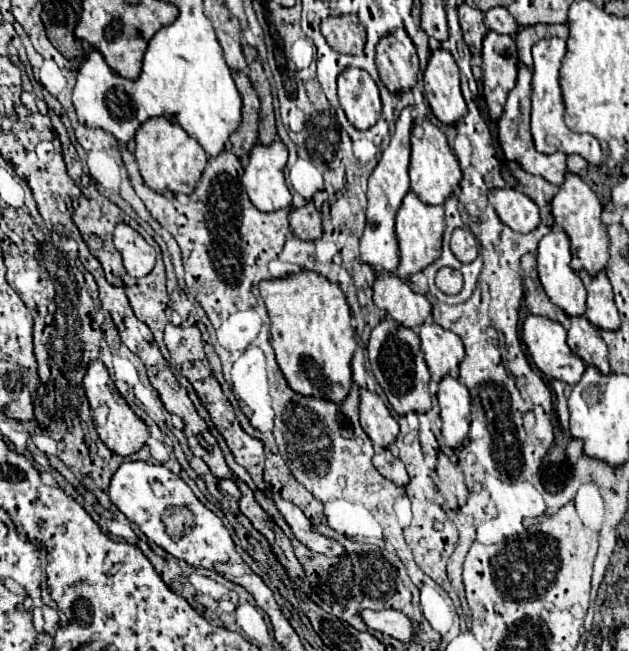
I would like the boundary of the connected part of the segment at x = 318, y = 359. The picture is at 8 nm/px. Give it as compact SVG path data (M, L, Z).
M300 271L284 279L270 279L260 283L260 295L266 303L272 321L272 347L280 371L284 373L290 389L302 397L316 397L332 403L342 403L352 387L352 357L356 351L356 331L352 327L352 313L342 289L326 277Z

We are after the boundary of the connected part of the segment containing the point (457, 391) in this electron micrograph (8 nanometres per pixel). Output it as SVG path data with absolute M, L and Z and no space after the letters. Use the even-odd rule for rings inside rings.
M444 375L438 383L438 403L442 417L442 435L448 447L456 449L468 437L470 427L470 393L466 385L452 377Z

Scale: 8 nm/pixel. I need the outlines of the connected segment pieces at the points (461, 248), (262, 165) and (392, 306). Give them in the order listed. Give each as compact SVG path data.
M456 229L452 233L452 241L450 241L452 253L458 257L460 263L470 263L478 257L478 243L472 235L470 229Z
M280 139L270 147L254 145L248 165L242 175L242 185L258 211L270 213L292 205L292 195L284 183L282 169L286 167L288 149Z
M380 273L374 281L374 303L404 327L418 327L430 317L426 295L410 289L406 279L394 273Z

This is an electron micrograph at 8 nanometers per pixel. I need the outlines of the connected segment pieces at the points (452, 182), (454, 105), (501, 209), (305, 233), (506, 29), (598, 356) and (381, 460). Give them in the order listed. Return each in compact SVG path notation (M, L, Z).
M424 119L420 123L422 135L412 135L412 157L410 157L410 181L412 181L412 191L430 205L442 205L448 195L458 187L462 179L462 169L460 163L454 155L454 151L448 145L446 135L430 121Z
M434 49L424 69L424 97L432 113L442 123L456 123L466 115L466 103L460 93L458 65L448 49Z
M492 189L488 193L488 201L500 217L500 221L516 233L530 233L540 223L538 205L518 189Z
M312 201L306 203L302 209L290 211L290 227L292 227L292 233L302 241L316 241L322 237L320 213L316 211Z
M494 7L490 11L486 11L486 27L496 31L496 33L502 33L502 35L510 35L510 37L516 37L516 31L518 31L518 23L516 19L504 9L504 7Z
M572 317L570 321L572 325L568 329L568 345L574 355L578 355L586 365L600 369L602 375L608 375L608 349L598 329L586 317Z
M378 449L372 463L374 463L374 467L378 469L380 475L390 479L398 487L406 487L410 483L410 477L404 469L404 463L400 459L396 459L390 449Z

